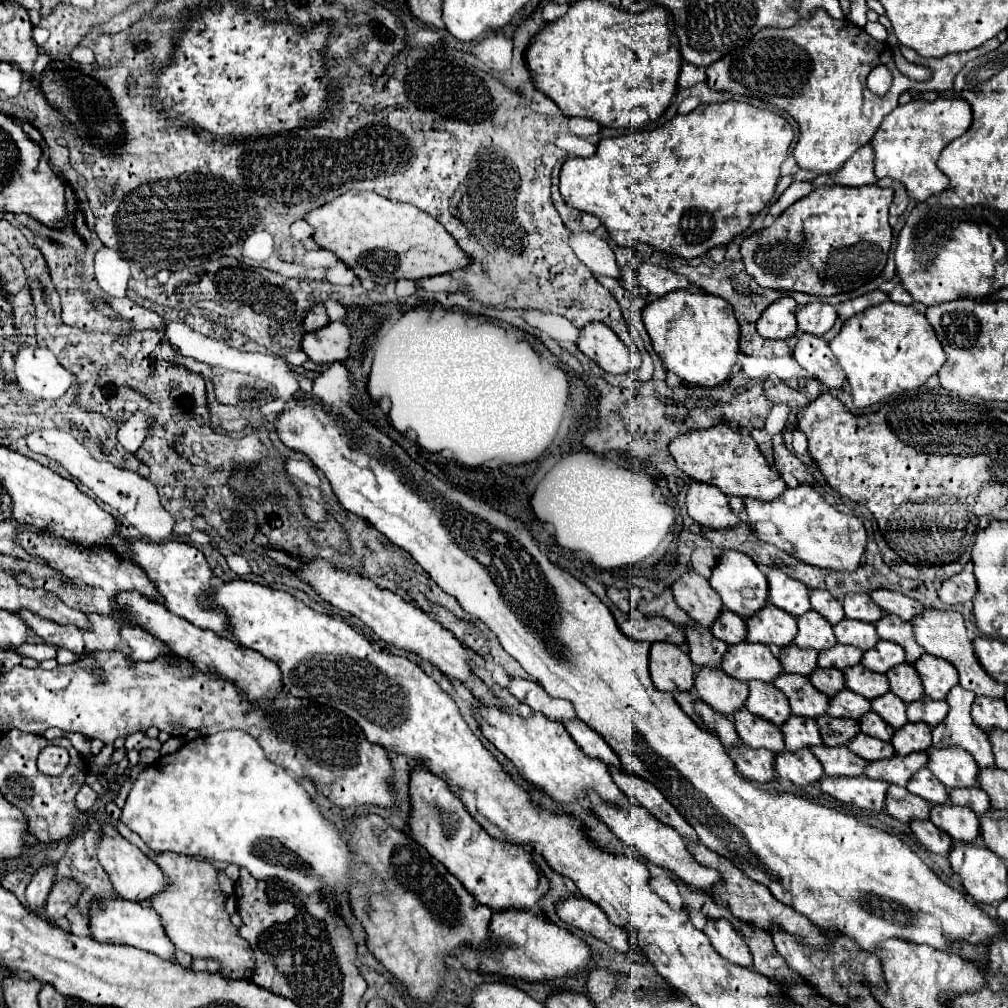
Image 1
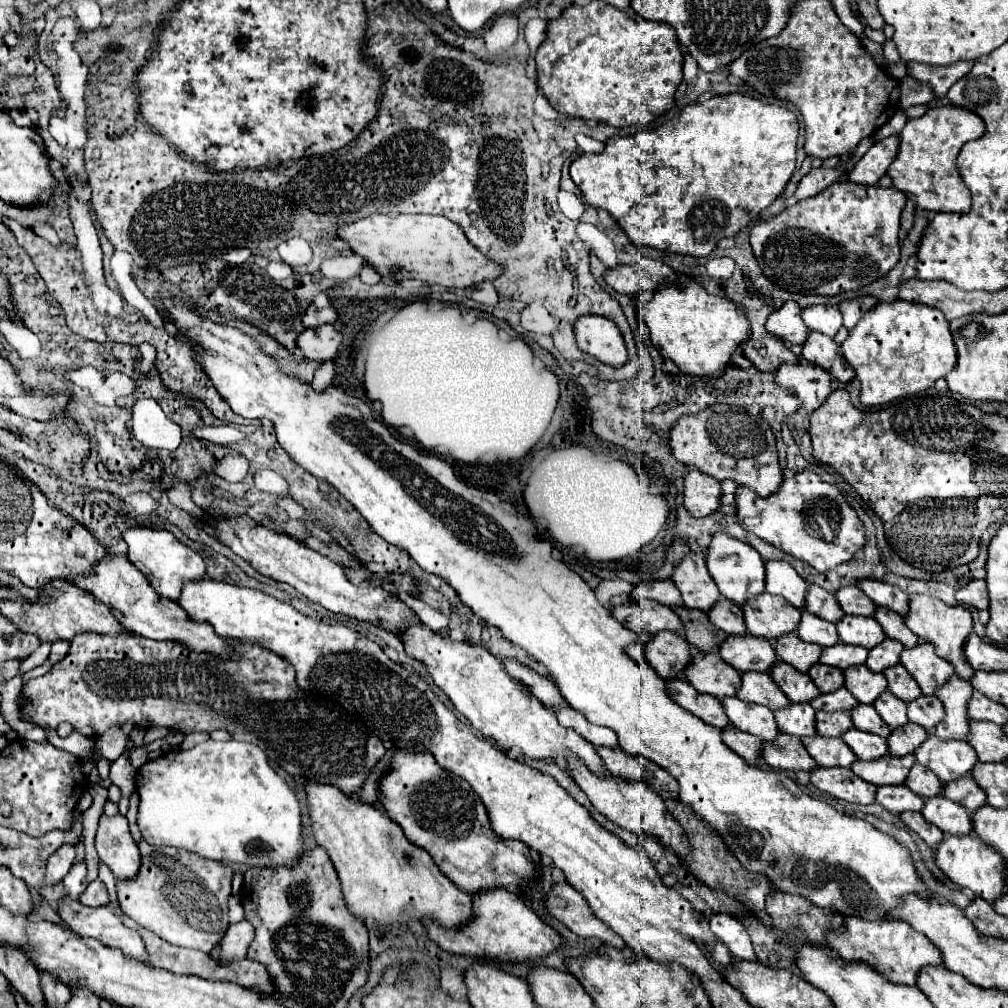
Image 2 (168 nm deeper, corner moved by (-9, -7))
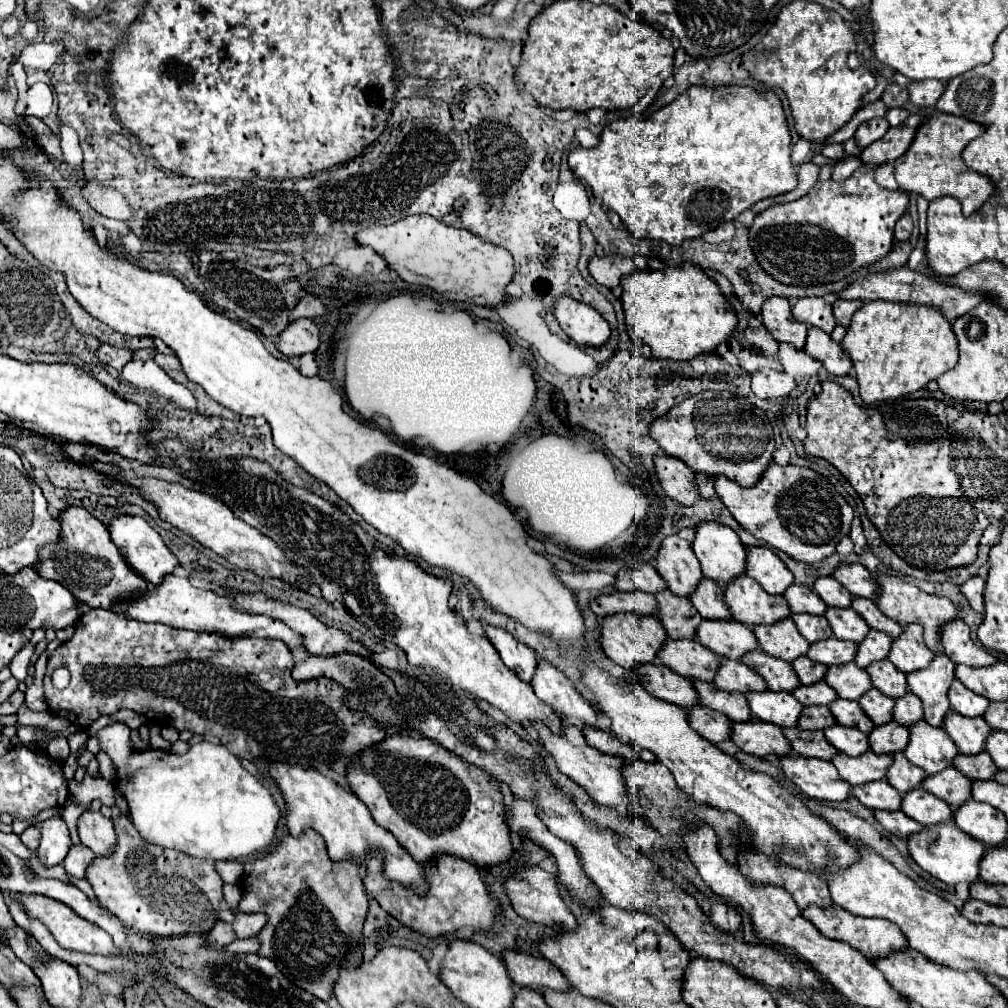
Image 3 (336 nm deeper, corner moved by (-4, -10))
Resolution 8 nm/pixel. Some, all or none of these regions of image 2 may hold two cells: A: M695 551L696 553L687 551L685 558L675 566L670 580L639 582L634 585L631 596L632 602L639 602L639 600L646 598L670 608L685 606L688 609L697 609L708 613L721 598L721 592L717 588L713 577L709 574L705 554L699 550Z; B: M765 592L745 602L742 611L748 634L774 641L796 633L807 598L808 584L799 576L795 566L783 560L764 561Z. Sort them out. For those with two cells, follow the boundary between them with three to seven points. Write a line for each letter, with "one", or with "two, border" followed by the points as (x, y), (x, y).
A: two, border (670, 579), (680, 592), (684, 605)
B: two, border (765, 592), (783, 597), (802, 611)

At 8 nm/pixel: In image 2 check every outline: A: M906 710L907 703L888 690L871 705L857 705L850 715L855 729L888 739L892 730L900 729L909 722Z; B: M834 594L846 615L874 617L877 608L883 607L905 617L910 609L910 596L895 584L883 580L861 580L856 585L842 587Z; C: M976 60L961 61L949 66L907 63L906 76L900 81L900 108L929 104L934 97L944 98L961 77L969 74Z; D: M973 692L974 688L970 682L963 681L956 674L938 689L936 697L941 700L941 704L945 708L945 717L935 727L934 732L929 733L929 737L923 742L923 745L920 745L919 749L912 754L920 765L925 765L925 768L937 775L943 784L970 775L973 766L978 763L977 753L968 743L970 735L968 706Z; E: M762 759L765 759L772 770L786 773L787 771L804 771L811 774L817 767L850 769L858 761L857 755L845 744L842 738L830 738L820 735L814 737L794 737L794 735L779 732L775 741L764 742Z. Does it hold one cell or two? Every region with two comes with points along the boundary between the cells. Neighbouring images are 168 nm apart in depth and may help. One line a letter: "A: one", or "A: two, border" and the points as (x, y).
A: two, border (872, 704), (880, 718), (891, 730)
B: two, border (857, 584), (860, 590), (877, 607)
C: two, border (908, 75), (919, 81), (925, 81), (931, 87), (935, 96)
D: two, border (932, 733), (942, 740), (955, 739), (967, 742)
E: two, border (801, 738), (800, 741), (804, 748), (818, 766)

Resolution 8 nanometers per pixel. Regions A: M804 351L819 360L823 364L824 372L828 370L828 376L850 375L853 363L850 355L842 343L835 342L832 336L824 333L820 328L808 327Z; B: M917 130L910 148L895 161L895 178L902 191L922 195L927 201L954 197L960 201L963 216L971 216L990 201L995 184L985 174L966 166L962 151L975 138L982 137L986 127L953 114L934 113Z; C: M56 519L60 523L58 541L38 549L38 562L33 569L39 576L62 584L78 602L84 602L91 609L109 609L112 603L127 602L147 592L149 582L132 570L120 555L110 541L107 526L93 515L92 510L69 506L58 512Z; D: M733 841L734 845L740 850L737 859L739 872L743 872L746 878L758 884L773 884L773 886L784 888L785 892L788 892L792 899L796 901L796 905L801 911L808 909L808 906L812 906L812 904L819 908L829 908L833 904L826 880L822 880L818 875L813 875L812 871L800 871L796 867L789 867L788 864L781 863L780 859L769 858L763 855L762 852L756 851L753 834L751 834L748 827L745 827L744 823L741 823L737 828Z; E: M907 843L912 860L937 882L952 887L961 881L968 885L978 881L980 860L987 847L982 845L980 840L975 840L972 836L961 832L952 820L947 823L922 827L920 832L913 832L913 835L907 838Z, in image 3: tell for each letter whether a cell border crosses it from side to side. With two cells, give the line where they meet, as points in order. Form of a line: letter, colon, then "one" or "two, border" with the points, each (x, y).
A: one
B: one
C: one
D: one
E: one

